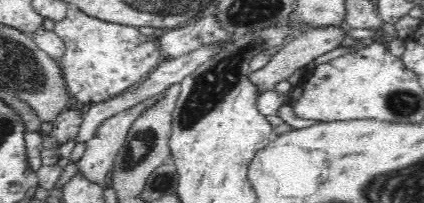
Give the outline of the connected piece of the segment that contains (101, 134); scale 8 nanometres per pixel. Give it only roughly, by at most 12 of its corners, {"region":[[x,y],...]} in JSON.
{"region":[[165,97],[142,99],[105,118],[77,161],[77,174],[107,183],[133,120]]}

